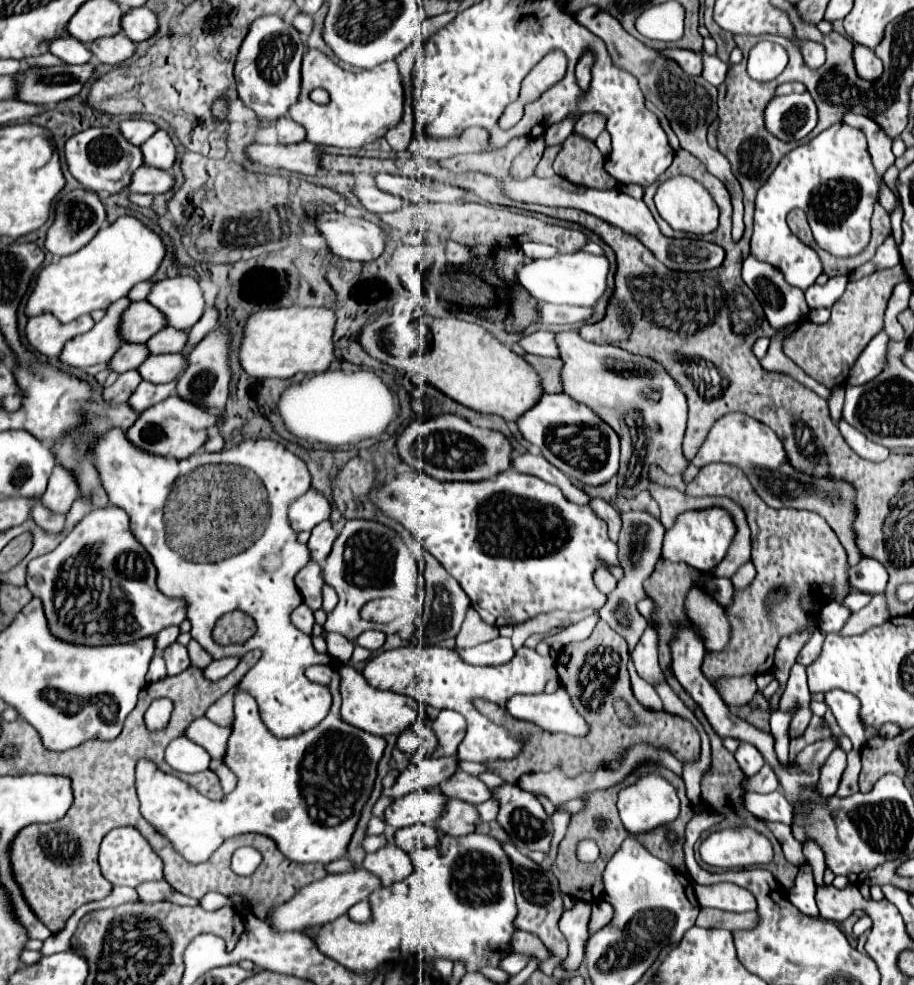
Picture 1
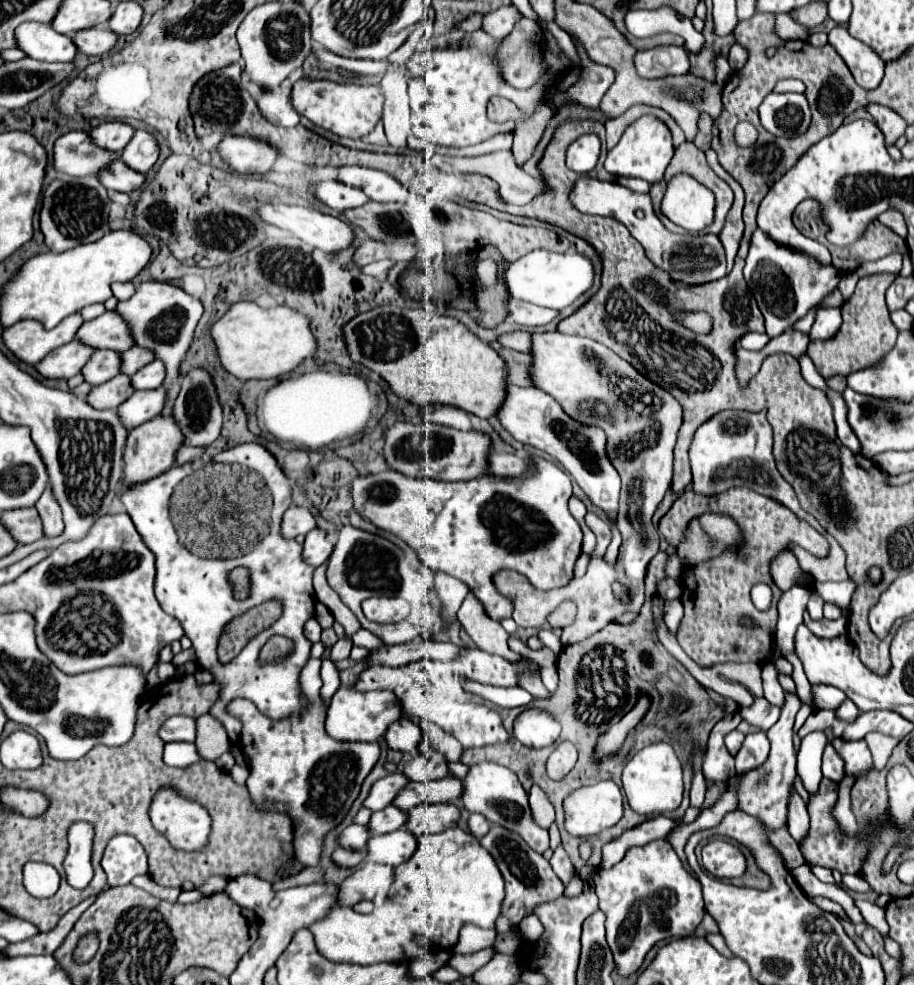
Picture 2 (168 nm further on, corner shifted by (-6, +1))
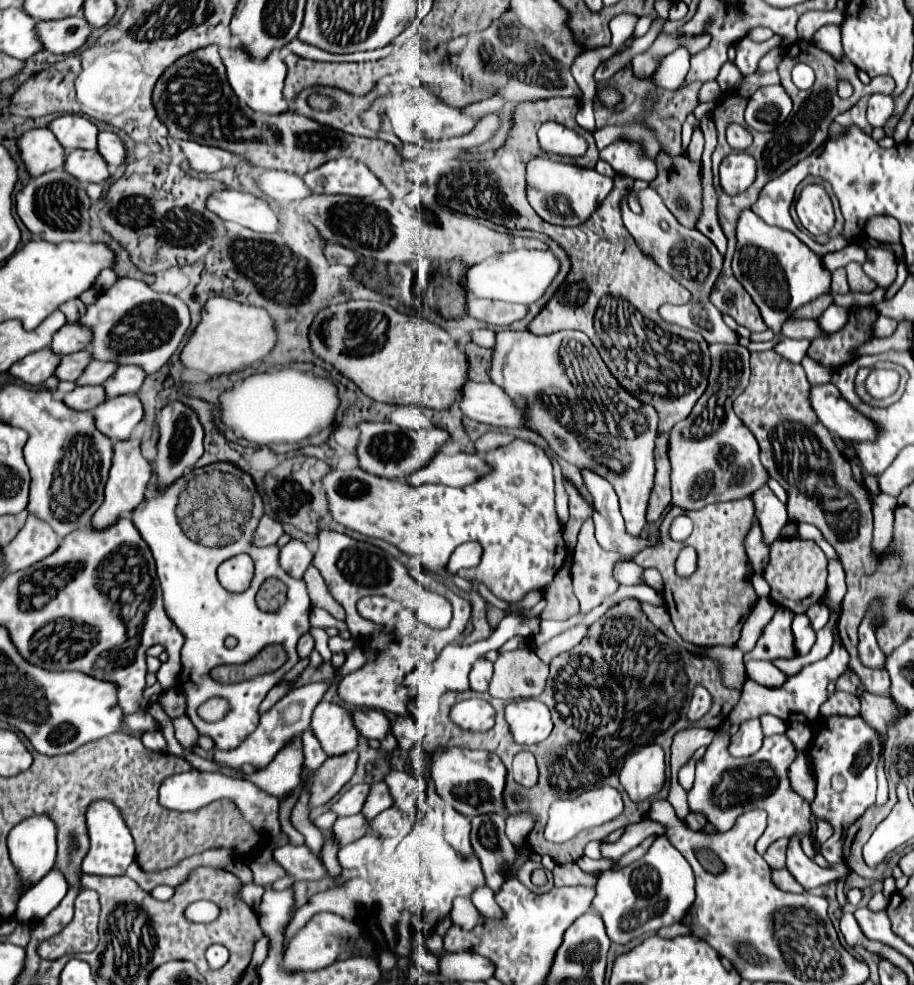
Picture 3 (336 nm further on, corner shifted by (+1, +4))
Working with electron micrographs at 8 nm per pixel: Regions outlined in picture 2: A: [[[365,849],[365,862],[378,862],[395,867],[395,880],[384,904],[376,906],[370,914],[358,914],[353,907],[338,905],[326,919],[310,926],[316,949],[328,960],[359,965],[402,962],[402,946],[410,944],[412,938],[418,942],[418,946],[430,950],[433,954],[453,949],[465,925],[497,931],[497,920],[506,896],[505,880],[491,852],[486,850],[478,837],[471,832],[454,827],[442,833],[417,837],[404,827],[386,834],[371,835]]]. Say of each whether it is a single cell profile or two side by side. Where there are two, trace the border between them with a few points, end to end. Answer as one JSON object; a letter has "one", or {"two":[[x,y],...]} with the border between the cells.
{"A":{"two":[[418,837],[415,851],[408,859],[395,867]]}}

